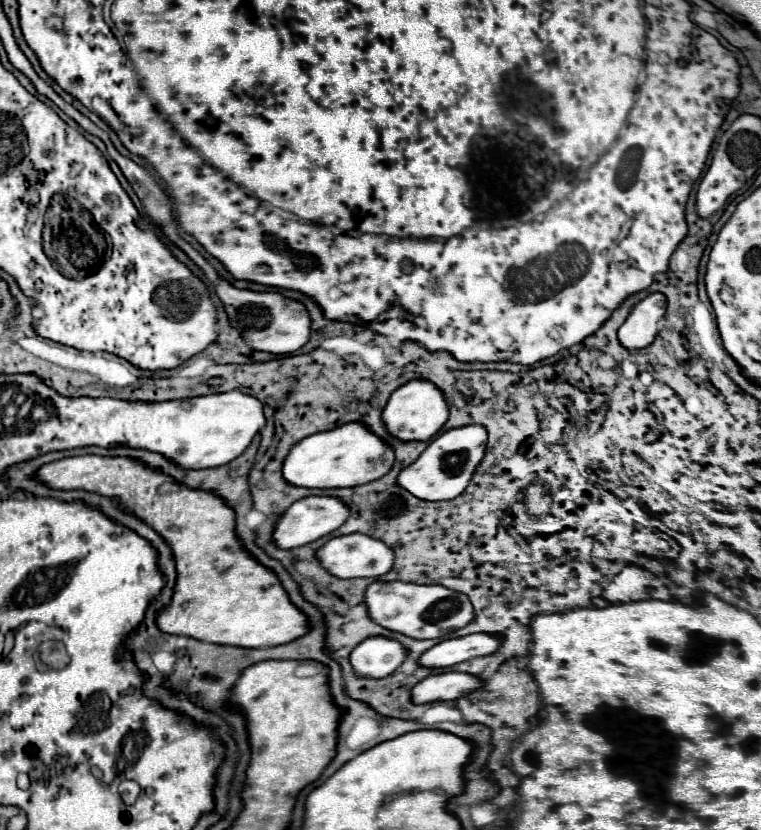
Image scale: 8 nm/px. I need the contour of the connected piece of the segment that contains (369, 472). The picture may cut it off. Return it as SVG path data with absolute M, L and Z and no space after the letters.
M346 423L332 431L316 433L296 443L284 463L282 477L288 485L306 489L336 489L356 487L380 479L394 465L394 451L372 435L362 423Z

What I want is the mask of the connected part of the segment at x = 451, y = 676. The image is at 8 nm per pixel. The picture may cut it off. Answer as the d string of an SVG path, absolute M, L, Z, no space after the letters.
M446 671L440 675L428 675L410 691L410 701L414 705L424 703L442 703L464 697L480 687L480 679L470 673Z

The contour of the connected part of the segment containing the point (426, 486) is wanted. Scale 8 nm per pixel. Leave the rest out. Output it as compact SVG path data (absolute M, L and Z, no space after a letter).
M468 425L450 429L432 439L426 451L398 475L398 487L422 501L450 501L458 497L470 483L478 463L486 451L486 429L480 425Z

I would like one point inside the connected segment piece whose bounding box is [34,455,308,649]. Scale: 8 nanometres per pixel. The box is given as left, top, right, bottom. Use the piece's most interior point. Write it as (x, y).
(222, 596)

